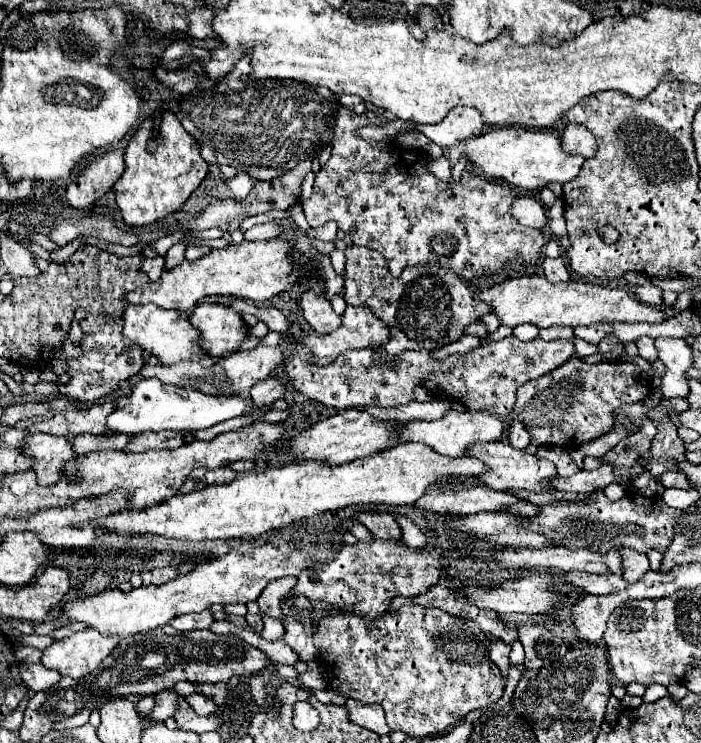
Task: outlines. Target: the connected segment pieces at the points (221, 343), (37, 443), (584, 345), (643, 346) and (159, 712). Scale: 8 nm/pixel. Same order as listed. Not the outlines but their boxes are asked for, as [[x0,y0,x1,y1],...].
[[190,304,246,358],[22,434,76,486],[572,338,598,356],[636,336,658,364],[148,692,178,722]]

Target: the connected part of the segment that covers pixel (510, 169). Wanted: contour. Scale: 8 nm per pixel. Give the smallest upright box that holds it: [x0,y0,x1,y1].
[442,128,584,190]

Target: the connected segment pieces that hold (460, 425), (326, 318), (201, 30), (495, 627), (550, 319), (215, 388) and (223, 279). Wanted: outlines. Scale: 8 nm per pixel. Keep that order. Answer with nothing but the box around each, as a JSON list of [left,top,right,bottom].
[[400,410,504,456],[300,290,340,334],[192,8,218,40],[456,603,518,644],[476,276,662,328],[138,344,284,396],[126,240,298,310]]

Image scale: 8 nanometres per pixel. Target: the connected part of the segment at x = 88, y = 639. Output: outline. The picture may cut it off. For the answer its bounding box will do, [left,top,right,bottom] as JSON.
[40,628,118,680]

